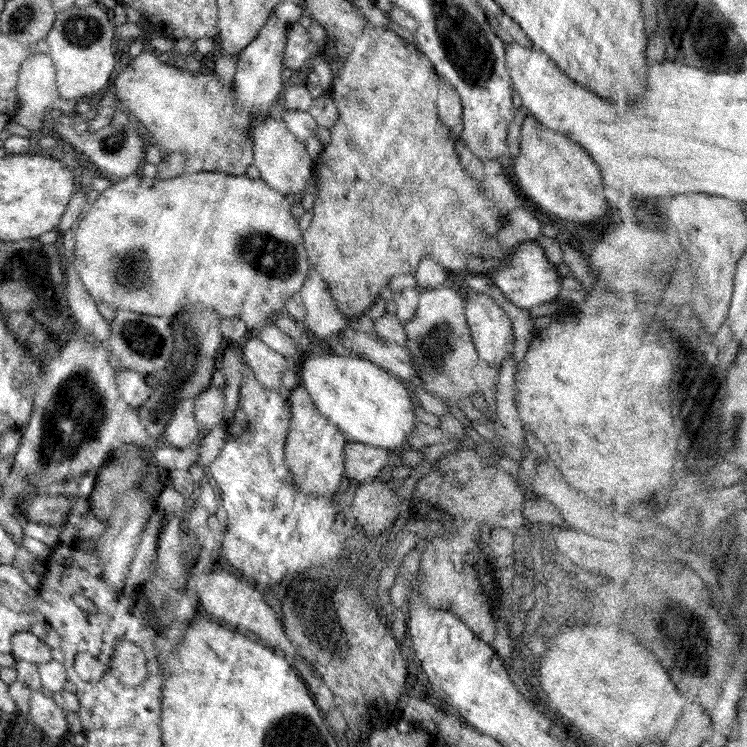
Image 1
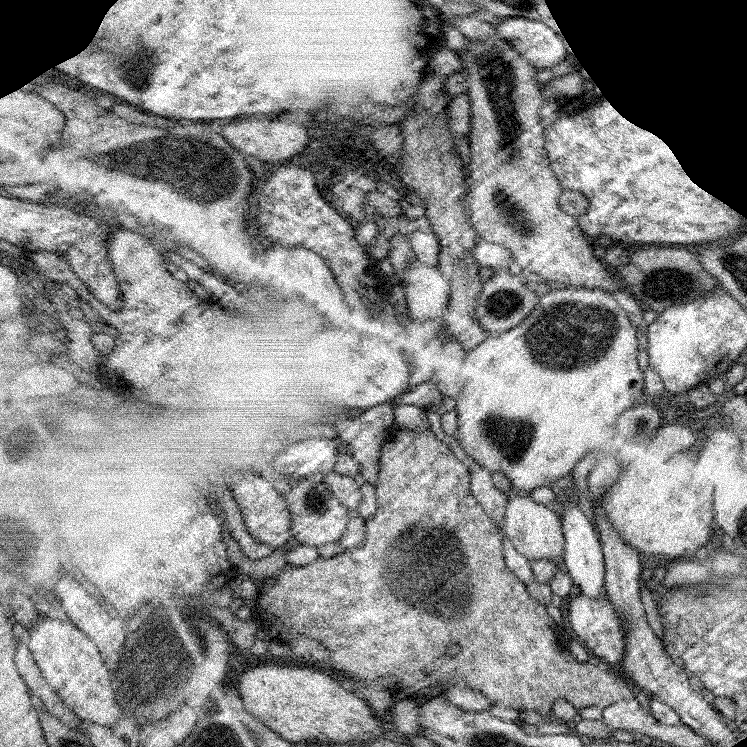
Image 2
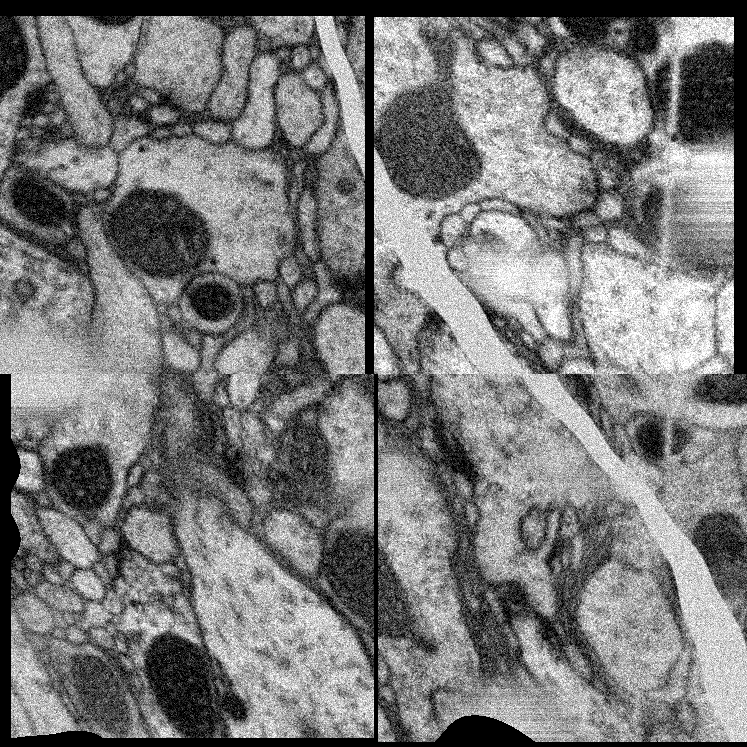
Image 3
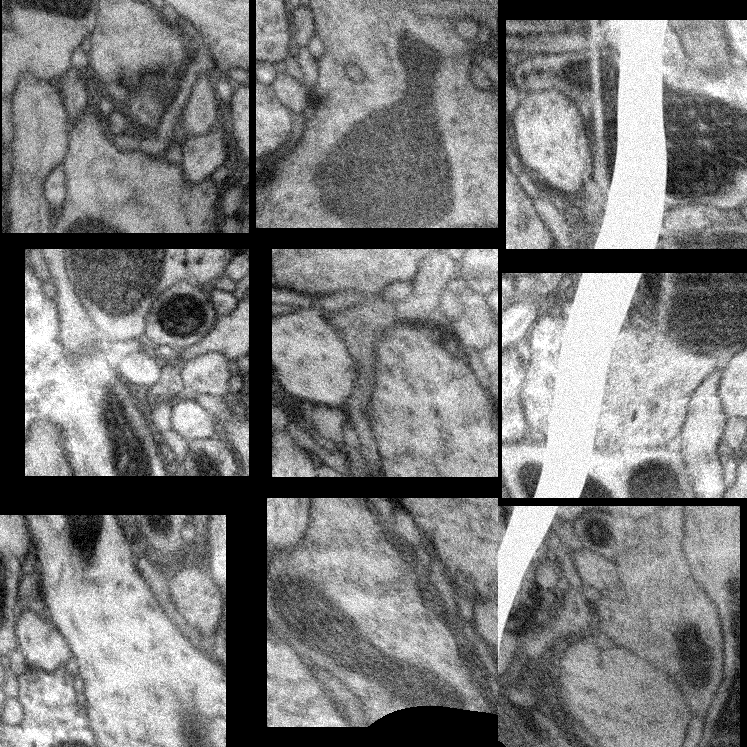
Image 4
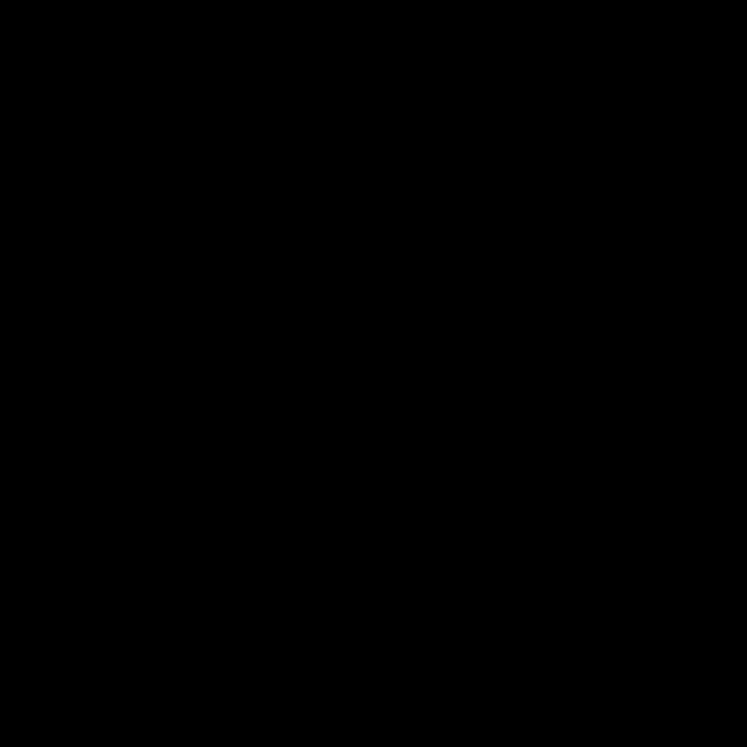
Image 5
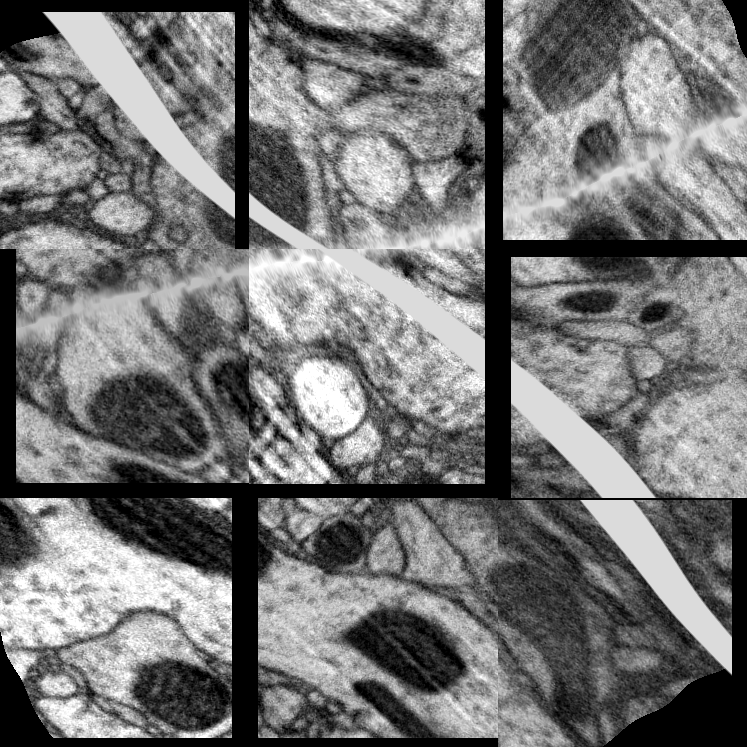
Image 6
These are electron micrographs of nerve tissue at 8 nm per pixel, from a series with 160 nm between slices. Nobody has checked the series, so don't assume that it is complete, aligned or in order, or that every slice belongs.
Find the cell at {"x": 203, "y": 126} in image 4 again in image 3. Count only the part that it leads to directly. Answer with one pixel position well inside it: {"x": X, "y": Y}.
{"x": 229, "y": 98}

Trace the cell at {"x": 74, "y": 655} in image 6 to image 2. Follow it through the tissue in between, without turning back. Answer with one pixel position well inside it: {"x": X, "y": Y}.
{"x": 514, "y": 186}

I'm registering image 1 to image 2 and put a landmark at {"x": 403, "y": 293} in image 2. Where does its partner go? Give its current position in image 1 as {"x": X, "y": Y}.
{"x": 230, "y": 412}

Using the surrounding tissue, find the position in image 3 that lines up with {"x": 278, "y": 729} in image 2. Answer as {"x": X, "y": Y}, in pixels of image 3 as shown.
{"x": 637, "y": 95}

